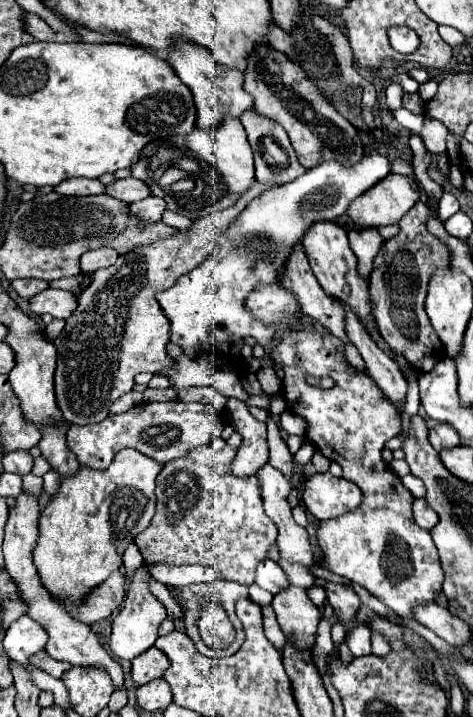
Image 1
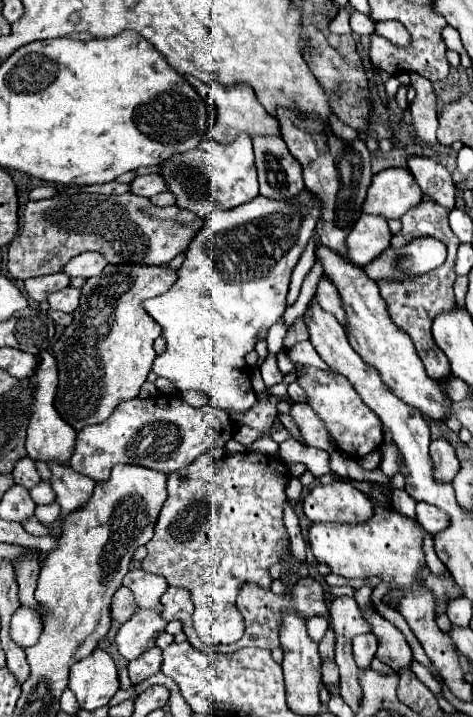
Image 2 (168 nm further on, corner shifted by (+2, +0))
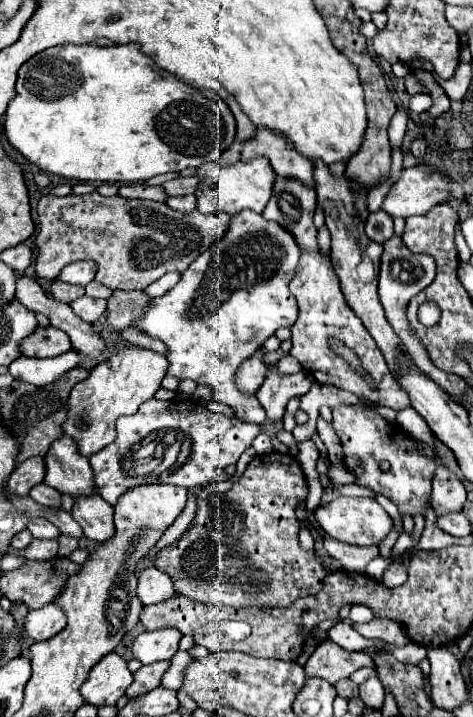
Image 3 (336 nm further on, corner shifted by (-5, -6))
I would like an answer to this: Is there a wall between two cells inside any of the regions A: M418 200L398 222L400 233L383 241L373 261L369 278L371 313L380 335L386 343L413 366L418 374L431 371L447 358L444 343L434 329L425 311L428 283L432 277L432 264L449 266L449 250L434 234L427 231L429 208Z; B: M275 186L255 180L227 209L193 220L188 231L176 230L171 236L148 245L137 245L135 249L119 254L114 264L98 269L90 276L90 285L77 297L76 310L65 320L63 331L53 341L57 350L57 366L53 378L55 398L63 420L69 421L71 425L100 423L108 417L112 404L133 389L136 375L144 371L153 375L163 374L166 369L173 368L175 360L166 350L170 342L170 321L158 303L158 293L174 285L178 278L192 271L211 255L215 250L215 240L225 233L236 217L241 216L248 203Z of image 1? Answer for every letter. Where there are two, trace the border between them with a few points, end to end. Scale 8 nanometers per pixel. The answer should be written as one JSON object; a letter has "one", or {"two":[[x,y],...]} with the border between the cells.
{"A":"one","B":"one"}

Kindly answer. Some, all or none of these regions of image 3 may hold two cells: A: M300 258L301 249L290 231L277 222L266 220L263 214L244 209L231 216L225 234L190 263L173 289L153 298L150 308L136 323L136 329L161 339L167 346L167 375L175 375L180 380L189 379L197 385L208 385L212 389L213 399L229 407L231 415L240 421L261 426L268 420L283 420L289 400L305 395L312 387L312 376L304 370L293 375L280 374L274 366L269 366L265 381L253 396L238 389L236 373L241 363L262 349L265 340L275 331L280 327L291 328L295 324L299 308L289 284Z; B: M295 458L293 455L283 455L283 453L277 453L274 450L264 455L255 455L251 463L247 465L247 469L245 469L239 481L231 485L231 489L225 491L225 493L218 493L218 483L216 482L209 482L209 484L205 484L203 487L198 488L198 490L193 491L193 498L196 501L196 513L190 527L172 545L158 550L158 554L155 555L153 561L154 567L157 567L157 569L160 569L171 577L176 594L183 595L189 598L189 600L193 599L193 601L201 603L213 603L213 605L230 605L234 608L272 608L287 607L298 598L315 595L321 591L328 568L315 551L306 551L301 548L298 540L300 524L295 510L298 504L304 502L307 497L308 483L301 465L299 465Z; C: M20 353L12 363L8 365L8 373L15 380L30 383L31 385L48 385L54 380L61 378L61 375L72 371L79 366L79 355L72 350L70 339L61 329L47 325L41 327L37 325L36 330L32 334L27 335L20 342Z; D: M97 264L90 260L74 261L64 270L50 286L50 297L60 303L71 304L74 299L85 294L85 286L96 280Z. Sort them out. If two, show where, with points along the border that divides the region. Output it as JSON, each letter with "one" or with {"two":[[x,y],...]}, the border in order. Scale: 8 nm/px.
{"A":{"two":[[256,395],[256,399],[264,410],[267,420]]},"B":"one","C":{"two":[[71,350],[51,357],[21,355]]},"D":{"two":[[57,278],[65,282],[80,284],[84,288]]}}

